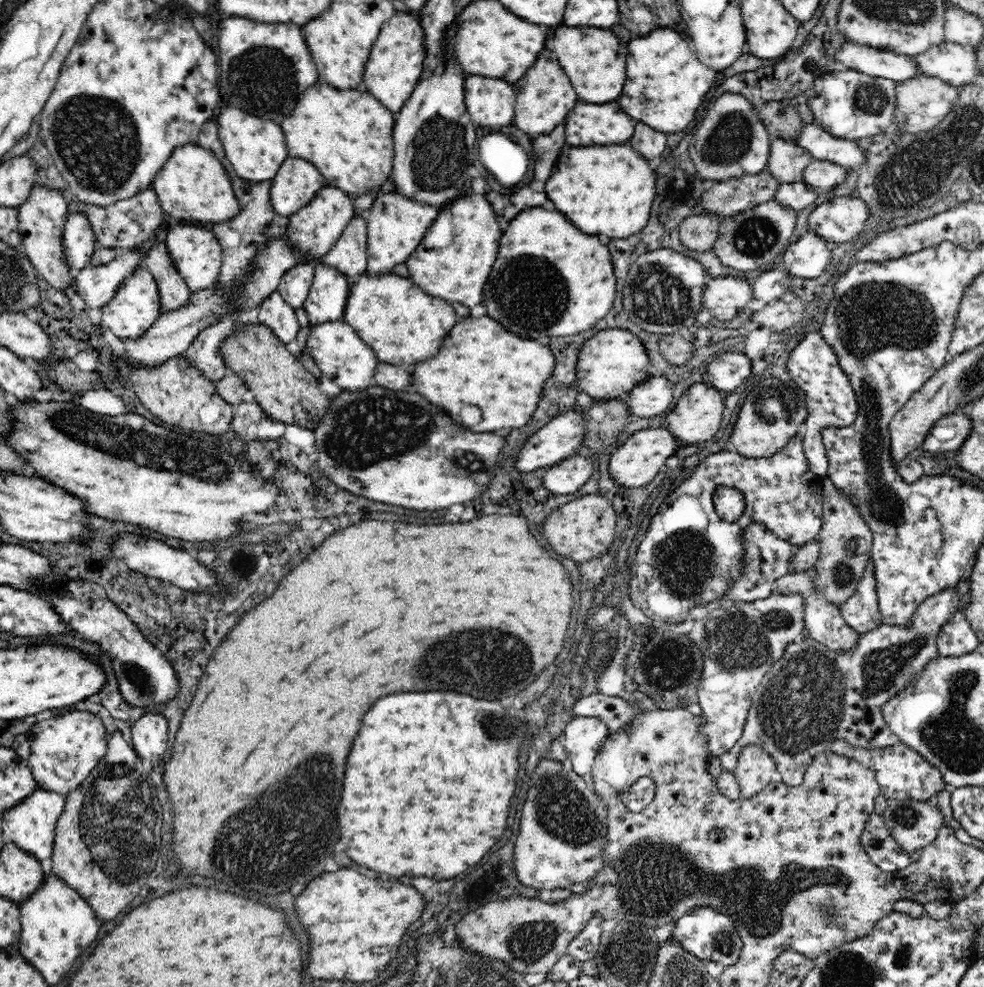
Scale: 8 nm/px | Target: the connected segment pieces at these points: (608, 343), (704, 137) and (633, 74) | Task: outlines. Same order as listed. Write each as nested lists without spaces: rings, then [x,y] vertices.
[[[602,330],[594,338],[586,340],[580,358],[575,363],[575,376],[579,389],[586,392],[595,400],[612,400],[623,398],[630,390],[643,384],[648,377],[650,359],[644,344],[638,340],[639,333],[629,330]]]
[[[726,92],[710,106],[704,120],[694,130],[690,140],[690,156],[702,179],[722,182],[726,178],[766,171],[766,164],[770,160],[771,141],[772,136],[766,125],[760,121],[757,109],[752,103],[744,96]]]
[[[658,28],[628,44],[626,74],[628,78],[617,103],[630,118],[666,134],[682,132],[694,120],[702,98],[716,80],[716,72],[700,64],[698,54],[690,50],[690,44],[668,28]]]

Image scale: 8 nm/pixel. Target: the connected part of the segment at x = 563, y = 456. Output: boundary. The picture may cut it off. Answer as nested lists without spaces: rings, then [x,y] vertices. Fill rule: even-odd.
[[[576,408],[556,416],[548,426],[539,428],[528,438],[518,456],[516,468],[520,472],[539,472],[576,455],[584,426],[586,421],[582,421],[582,413]]]

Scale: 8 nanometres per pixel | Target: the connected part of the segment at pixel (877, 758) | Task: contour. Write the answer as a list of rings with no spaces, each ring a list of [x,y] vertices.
[[[835,741],[830,751],[838,755],[845,755],[860,762],[870,769],[886,799],[898,801],[936,801],[942,790],[951,790],[946,785],[943,774],[936,767],[932,767],[917,751],[910,749],[906,744],[888,746],[878,750],[862,750],[858,746],[851,746],[844,741]]]

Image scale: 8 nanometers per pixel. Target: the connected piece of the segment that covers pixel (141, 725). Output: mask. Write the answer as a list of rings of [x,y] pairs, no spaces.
[[[144,711],[141,718],[131,726],[132,729],[132,747],[138,753],[140,758],[150,762],[152,766],[158,766],[164,762],[164,752],[168,750],[168,724],[166,718],[162,718],[161,713],[157,711]]]

